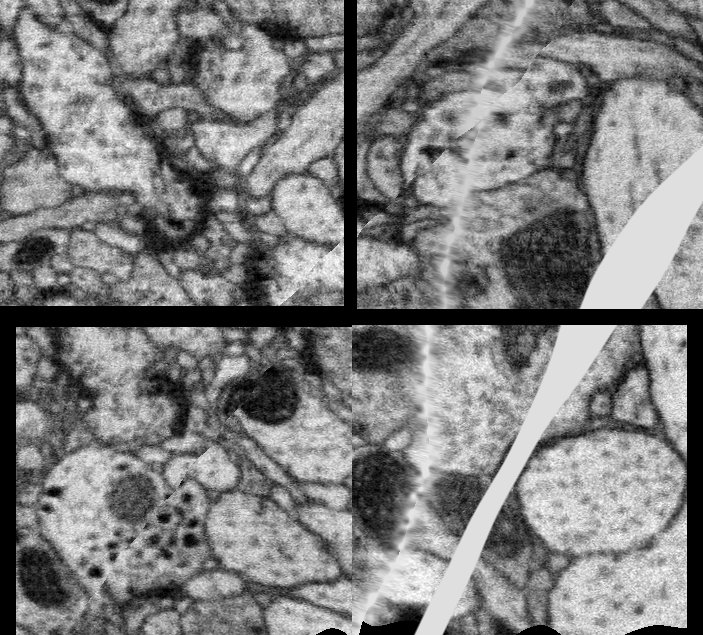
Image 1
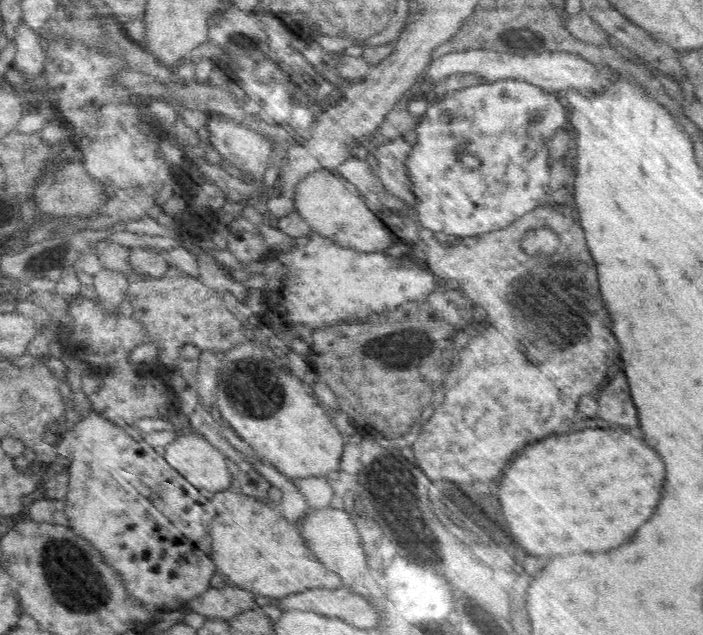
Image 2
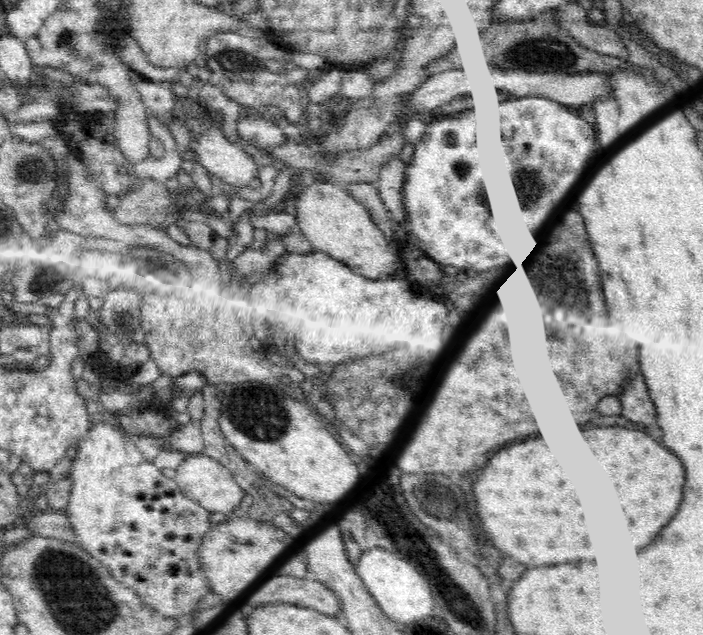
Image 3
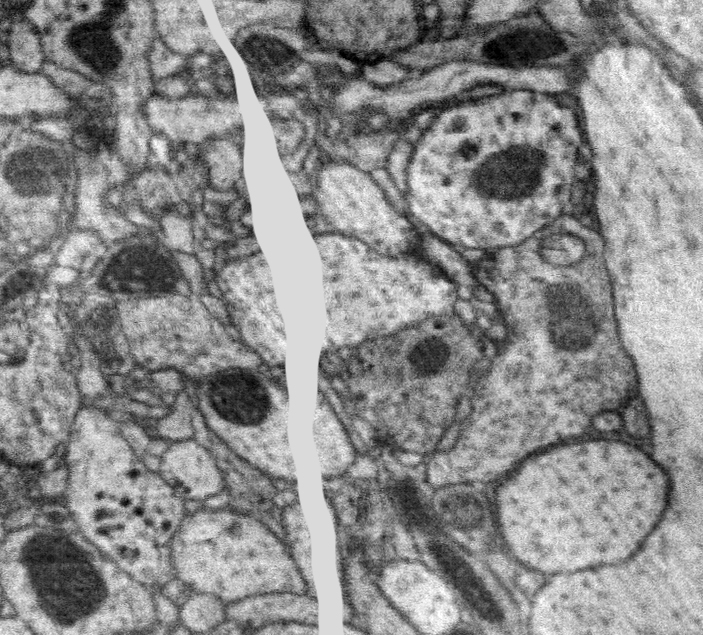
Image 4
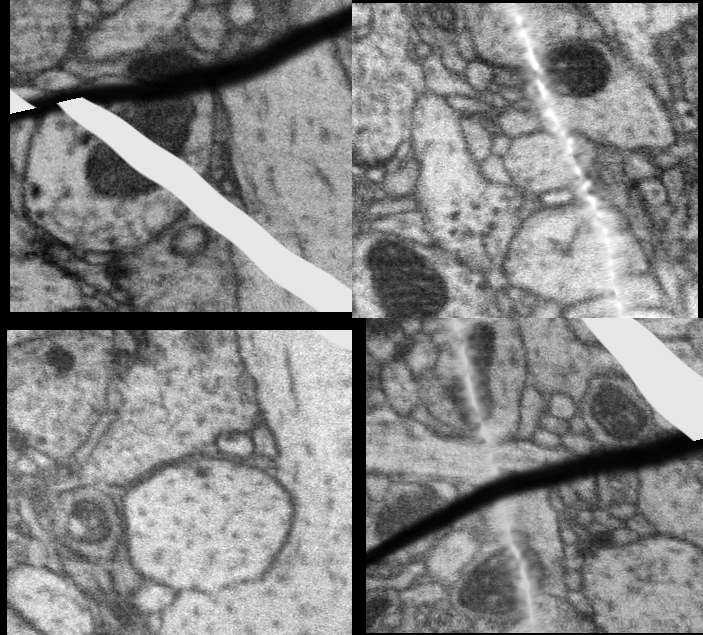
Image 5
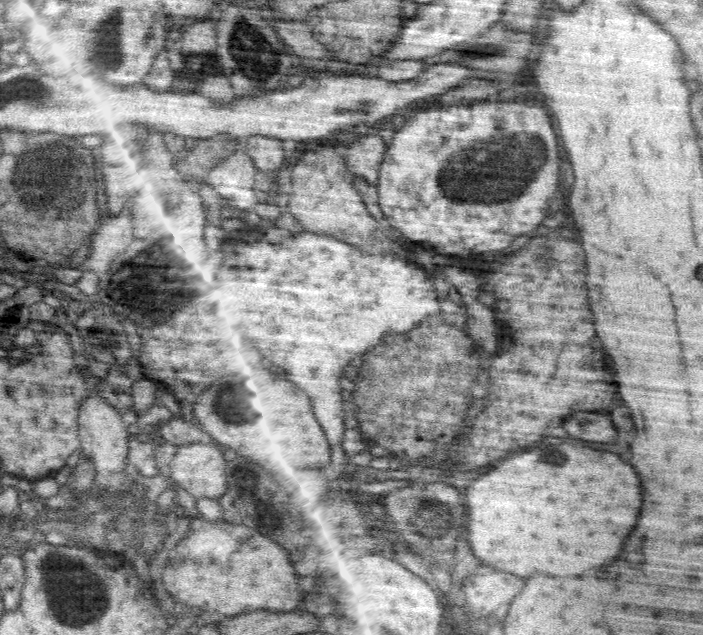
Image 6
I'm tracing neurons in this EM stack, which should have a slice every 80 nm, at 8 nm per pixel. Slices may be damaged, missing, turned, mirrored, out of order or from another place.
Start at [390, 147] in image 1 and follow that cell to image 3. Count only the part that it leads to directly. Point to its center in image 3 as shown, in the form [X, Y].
[393, 176]

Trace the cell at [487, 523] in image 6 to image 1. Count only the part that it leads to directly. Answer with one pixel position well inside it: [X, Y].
[611, 492]

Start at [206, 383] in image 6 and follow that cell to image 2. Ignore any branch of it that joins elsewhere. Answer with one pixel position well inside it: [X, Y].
[178, 311]

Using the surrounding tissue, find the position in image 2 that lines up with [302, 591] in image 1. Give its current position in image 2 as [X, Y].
[311, 597]

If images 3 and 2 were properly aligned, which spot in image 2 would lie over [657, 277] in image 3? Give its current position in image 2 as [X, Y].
[647, 286]

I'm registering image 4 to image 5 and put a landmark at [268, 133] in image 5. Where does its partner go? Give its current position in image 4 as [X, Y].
[630, 177]

